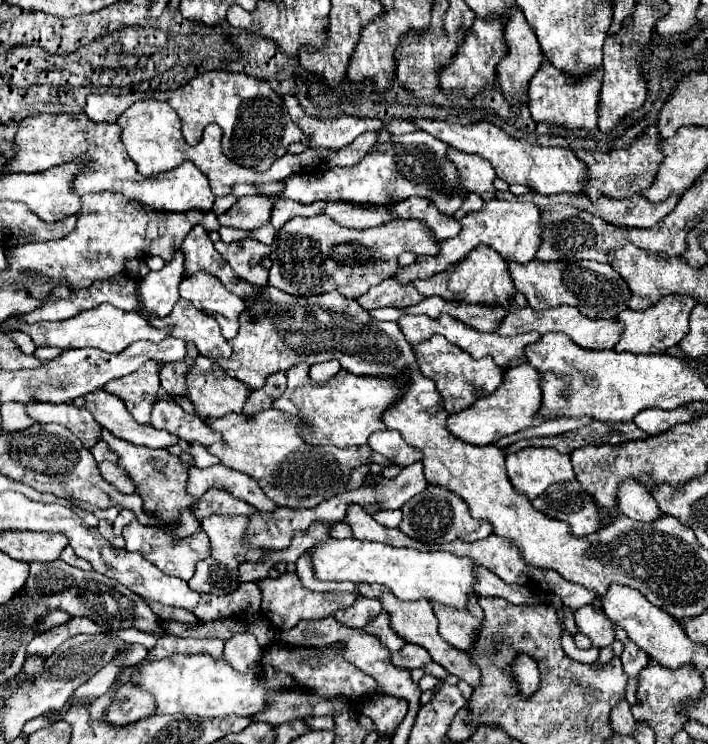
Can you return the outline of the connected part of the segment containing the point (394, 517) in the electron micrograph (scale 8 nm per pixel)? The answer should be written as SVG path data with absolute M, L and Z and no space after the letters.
M383 510L383 512L377 512L375 520L379 524L383 524L385 528L397 528L397 524L401 522L401 510Z

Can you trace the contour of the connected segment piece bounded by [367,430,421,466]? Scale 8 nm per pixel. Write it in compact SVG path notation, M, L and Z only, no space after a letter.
M393 430L373 432L369 436L367 444L373 452L383 454L387 460L391 460L393 464L399 464L399 466L409 466L409 464L421 460L421 452L417 452L417 448L409 448L405 444L405 440L401 440L401 434L393 432Z

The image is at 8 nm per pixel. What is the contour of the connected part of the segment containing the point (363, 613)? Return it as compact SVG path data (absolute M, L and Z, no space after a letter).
M357 596L355 604L345 608L345 610L339 610L335 614L335 618L347 626L353 626L353 628L365 628L365 624L369 620L373 620L375 616L379 614L379 600L369 600L365 596Z

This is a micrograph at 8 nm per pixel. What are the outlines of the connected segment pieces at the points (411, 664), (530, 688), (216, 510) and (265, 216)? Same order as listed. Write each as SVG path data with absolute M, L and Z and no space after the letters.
M405 644L405 648L393 652L391 656L393 664L399 666L399 668L407 668L407 670L413 670L413 668L423 668L431 662L431 656L429 652L423 648L423 646L417 646L417 644Z
M519 654L513 664L511 664L511 676L519 686L519 692L529 698L539 690L539 682L541 682L541 672L537 668L537 662L527 656L527 654Z
M219 488L207 490L197 504L197 516L201 516L201 518L211 516L211 514L223 514L223 516L245 514L245 516L249 516L249 514L255 514L255 512L257 510L253 506L249 506L243 500L237 500L235 496L231 496L225 490L219 490Z
M243 196L237 200L237 204L219 216L221 226L229 228L261 228L269 222L271 216L271 202L267 202L265 196Z

